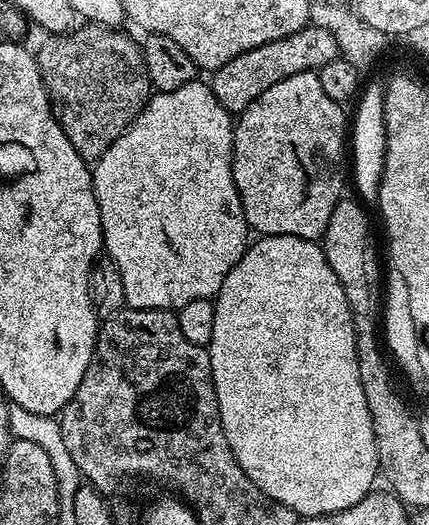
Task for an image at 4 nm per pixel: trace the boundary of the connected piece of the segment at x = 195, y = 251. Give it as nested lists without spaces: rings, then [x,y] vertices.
[[[193,81],[182,85],[182,89],[173,91],[156,91],[149,98],[139,117],[125,129],[102,153],[102,157],[95,160],[92,172],[92,188],[94,197],[98,201],[98,213],[102,221],[102,233],[104,234],[103,250],[107,258],[118,269],[122,277],[122,289],[124,301],[127,306],[138,309],[158,309],[159,311],[175,312],[189,301],[199,299],[212,299],[222,289],[222,281],[234,265],[242,258],[249,246],[250,228],[246,217],[242,213],[242,201],[238,197],[238,189],[234,185],[234,173],[232,172],[232,133],[234,130],[233,112],[227,111],[214,97],[211,86],[207,82]]]

